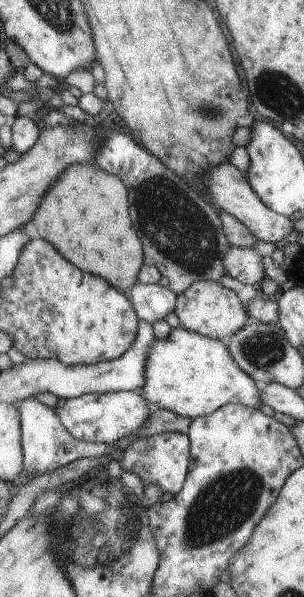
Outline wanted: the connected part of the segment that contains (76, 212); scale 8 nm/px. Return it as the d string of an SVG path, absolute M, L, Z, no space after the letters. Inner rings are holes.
M74 163L66 167L57 179L45 190L41 196L31 219L32 224L40 237L49 241L51 245L66 260L78 264L82 272L92 273L107 280L115 289L125 293L136 282L138 271L143 265L144 252L141 247L140 237L130 222L128 216L128 202L126 202L125 184L120 178L106 174L100 167L90 163Z

